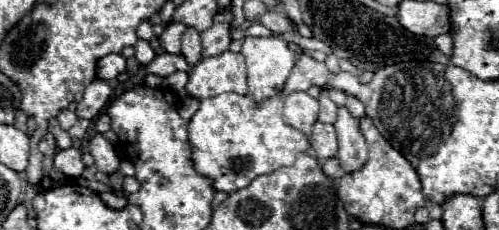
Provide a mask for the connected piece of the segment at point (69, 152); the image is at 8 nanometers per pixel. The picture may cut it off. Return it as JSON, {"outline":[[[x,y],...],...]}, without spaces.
{"outline":[[[67,148],[67,150],[59,150],[55,154],[55,168],[65,174],[67,178],[79,178],[85,170],[83,162],[81,162],[81,152],[77,148]]]}

